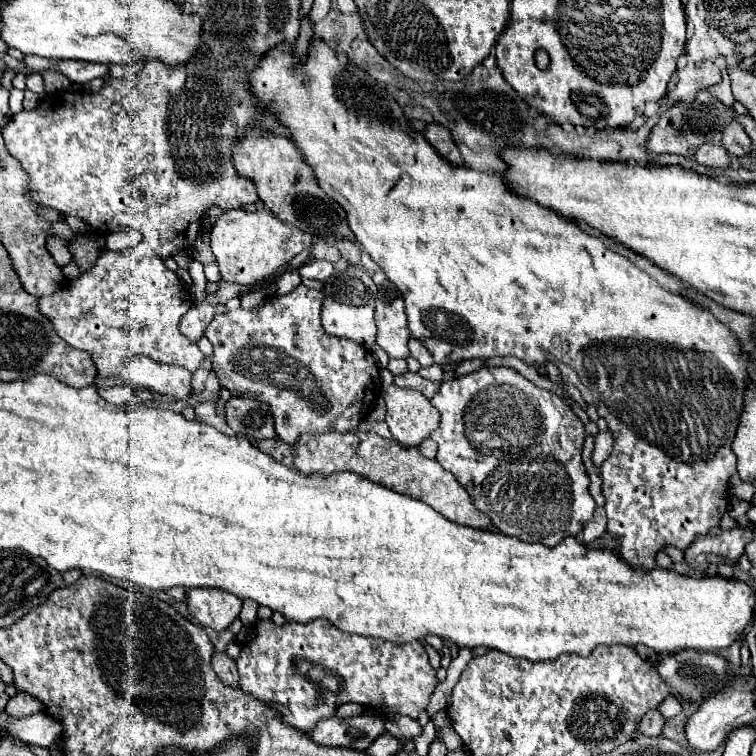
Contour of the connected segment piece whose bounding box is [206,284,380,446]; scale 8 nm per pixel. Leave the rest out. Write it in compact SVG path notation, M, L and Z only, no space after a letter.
M300 284L292 292L270 298L254 310L238 308L234 312L218 314L206 328L206 338L214 346L212 370L216 372L220 386L228 388L236 396L252 396L254 400L266 402L274 416L276 436L290 446L294 446L298 436L304 432L320 434L342 428L338 426L342 418L356 424L368 414L370 402L378 394L380 370L372 352L354 340L334 338L324 332L320 322L322 300L322 292Z

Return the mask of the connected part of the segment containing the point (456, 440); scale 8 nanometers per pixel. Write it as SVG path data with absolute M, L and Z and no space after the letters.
M480 368L480 370L476 370L476 372L468 374L468 376L454 378L454 380L444 380L430 402L442 414L440 426L432 432L432 438L438 442L438 456L436 456L436 460L442 464L442 468L446 468L448 472L452 472L456 476L456 480L466 488L466 492L472 496L472 500L480 508L484 506L484 500L486 500L486 516L494 522L494 526L502 534L520 538L524 542L540 542L544 546L556 546L558 542L562 542L568 536L576 538L582 532L584 524L592 520L596 502L594 502L594 498L588 492L590 478L588 478L588 474L584 470L582 456L580 456L582 454L582 444L584 444L584 424L580 422L580 418L574 414L574 410L556 392L538 388L536 384L532 384L530 380L526 380L522 374L518 374L512 368Z

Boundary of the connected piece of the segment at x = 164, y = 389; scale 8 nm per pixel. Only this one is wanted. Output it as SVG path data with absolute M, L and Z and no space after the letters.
M146 356L132 358L124 368L120 378L128 384L152 388L160 394L174 396L178 400L188 398L192 394L190 378L192 374L180 366L162 366Z

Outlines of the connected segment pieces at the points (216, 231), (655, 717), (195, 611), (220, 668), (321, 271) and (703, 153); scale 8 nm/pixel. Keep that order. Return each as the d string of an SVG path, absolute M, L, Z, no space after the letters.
M230 210L216 220L210 232L210 244L220 266L222 278L226 282L254 284L262 278L270 278L276 270L288 264L298 252L308 250L312 246L312 238L310 234L284 224L270 210L262 212Z
M652 710L652 712L646 712L644 720L640 720L638 732L644 736L660 736L662 728L664 728L664 718L660 716L658 710Z
M192 588L188 590L186 596L188 596L190 618L196 624L212 628L216 632L226 630L238 618L242 608L242 600L224 590Z
M216 652L212 658L212 668L214 672L220 676L220 680L228 686L238 684L238 668L236 668L236 660L230 658L226 652Z
M310 260L304 266L300 266L300 276L302 278L312 278L312 280L326 280L332 274L332 264L326 260Z
M704 144L696 152L696 160L704 166L712 168L730 168L732 156L728 156L728 150L724 146L714 146L714 144Z

